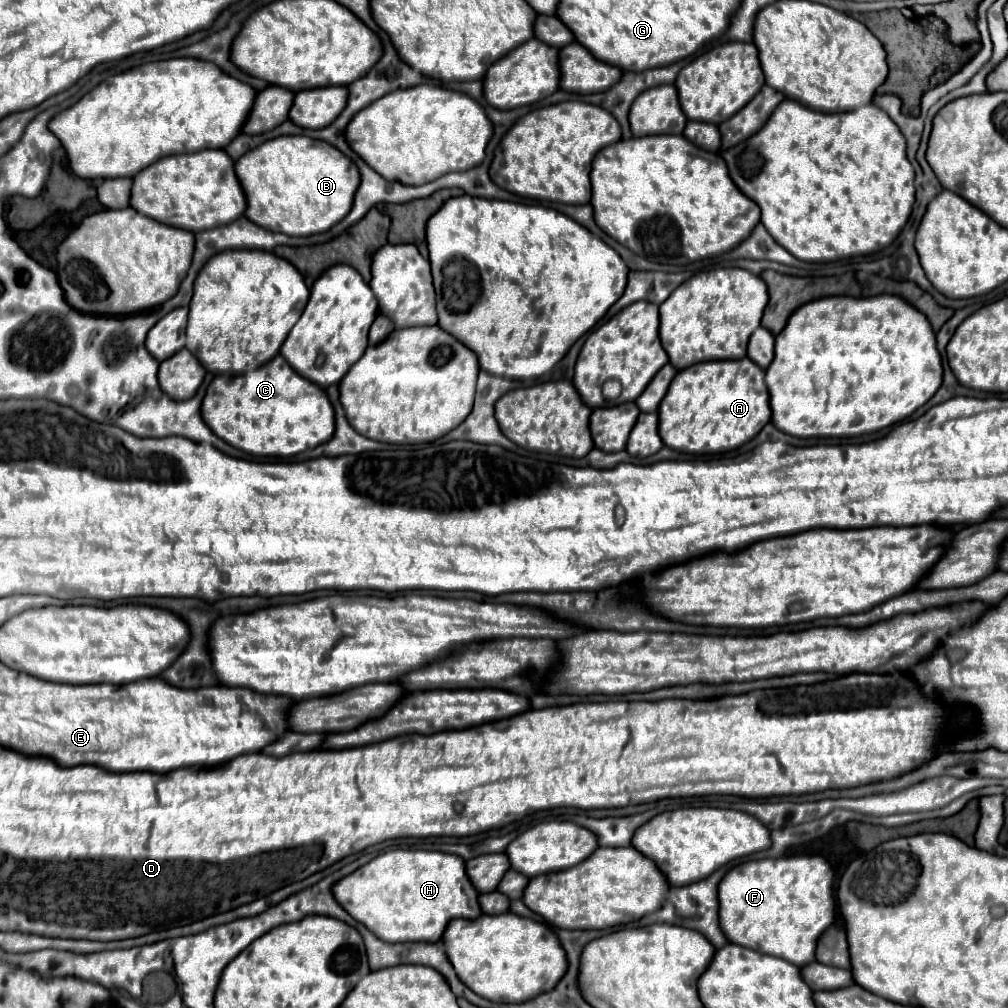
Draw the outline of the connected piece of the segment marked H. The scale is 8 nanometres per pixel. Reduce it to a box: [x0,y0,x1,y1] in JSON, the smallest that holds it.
[333,849,481,943]

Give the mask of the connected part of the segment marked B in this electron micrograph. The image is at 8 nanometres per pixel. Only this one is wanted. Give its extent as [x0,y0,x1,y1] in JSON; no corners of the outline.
[235,135,359,237]

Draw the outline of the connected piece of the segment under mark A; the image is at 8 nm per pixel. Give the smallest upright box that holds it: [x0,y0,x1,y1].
[659,357,771,455]

